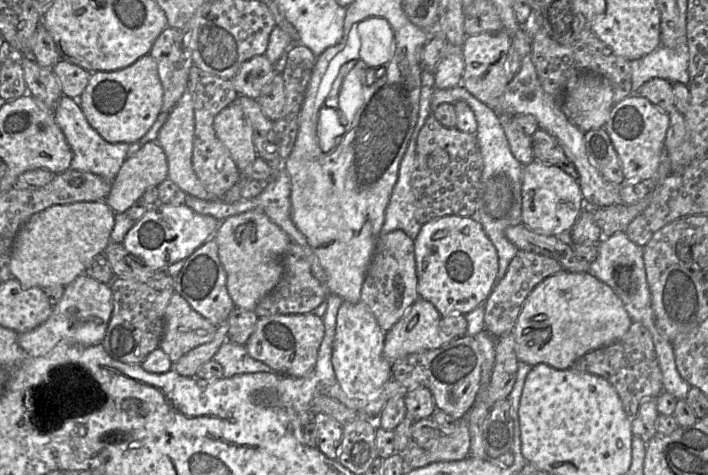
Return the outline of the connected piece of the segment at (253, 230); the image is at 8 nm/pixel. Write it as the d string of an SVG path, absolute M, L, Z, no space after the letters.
M253 209L221 221L214 235L226 271L226 286L236 307L254 311L258 303L280 281L282 257L291 243L289 236L261 209Z

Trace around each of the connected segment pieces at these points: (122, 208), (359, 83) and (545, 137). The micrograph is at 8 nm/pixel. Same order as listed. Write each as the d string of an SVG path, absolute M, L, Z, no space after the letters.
M157 141L147 142L136 154L125 160L112 181L112 188L106 203L115 213L126 213L131 206L141 200L147 189L158 187L167 178L168 161L163 148Z
M362 61L348 72L342 81L338 105L344 126L350 125L363 104L363 81L369 80L371 68Z
M538 128L530 138L535 160L557 166L578 181L575 165L550 134Z

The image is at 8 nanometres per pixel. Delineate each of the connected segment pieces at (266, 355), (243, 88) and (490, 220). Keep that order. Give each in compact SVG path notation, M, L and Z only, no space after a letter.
M313 313L260 317L245 348L252 358L269 366L271 372L301 378L314 370L324 334L323 319Z
M263 54L245 61L232 83L239 95L258 100L263 87L275 73L274 64Z
M458 85L458 86L454 87L454 88L449 88L449 89L437 89L437 88L435 88L434 92L432 94L432 97L431 97L431 111L433 112L433 110L435 108L437 108L437 106L440 105L441 103L446 102L446 103L451 103L451 104L454 105L456 102L459 102L459 101L464 101L470 106L470 108L472 109L472 111L473 111L473 113L475 115L475 119L476 119L476 122L477 122L477 130L475 132L475 136L476 136L476 139L478 141L479 149L480 149L481 156L482 156L482 159L483 159L483 170L482 170L482 174L481 174L480 181L479 181L479 193L478 193L477 209L476 209L476 212L474 213L473 217L472 216L469 216L469 217L474 218L475 220L477 220L481 224L481 226L483 228L483 231L485 232L485 234L487 235L487 237L490 239L490 241L493 243L494 247L497 250L497 254L498 254L498 273L497 273L496 278L494 280L494 287L495 287L495 285L497 285L504 278L511 260L514 258L514 256L516 255L516 253L518 251L518 249L505 236L505 230L506 230L506 228L508 228L510 226L516 226L516 225L519 225L519 224L522 223L523 165L520 164L514 158L514 156L512 155L512 153L510 151L506 135L505 135L504 129L503 129L502 124L501 124L500 116L497 113L495 113L492 109L488 108L484 103L479 101L476 97L474 97L463 86Z

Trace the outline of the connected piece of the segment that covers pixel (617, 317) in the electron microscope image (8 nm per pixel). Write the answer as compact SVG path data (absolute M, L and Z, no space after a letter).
M561 271L541 281L524 301L513 329L517 359L531 366L543 363L564 370L586 353L619 341L628 331L632 320L621 299L604 282L590 272Z

